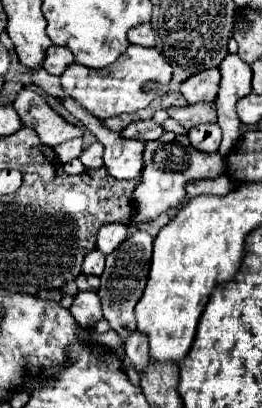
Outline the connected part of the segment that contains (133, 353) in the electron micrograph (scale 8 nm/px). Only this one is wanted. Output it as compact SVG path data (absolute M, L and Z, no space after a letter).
M135 332L131 336L131 340L125 342L125 352L127 358L131 360L131 364L135 366L137 374L143 374L143 370L149 364L149 348L147 348L147 340L143 340L143 336L139 336L139 332Z

